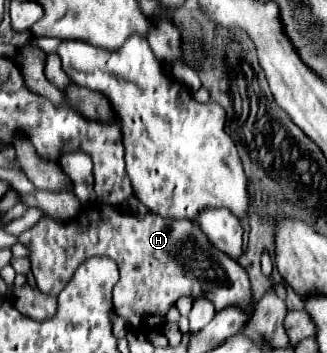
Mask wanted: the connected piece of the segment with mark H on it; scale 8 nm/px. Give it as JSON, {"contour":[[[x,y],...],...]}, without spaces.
{"contour":[[[91,205],[83,211],[79,219],[69,223],[57,223],[49,217],[41,217],[41,221],[35,227],[20,235],[19,242],[31,251],[29,259],[33,265],[33,277],[37,281],[37,287],[47,295],[59,295],[67,285],[67,281],[71,281],[75,269],[87,257],[95,257],[95,255],[111,257],[117,263],[121,275],[113,288],[115,313],[121,315],[135,331],[151,331],[161,327],[165,323],[165,315],[169,307],[183,295],[191,295],[193,299],[207,297],[217,311],[229,305],[239,305],[241,309],[247,309],[249,317],[251,313],[255,313],[255,299],[253,299],[253,289],[247,271],[235,259],[215,249],[207,241],[207,235],[199,229],[199,225],[189,219],[159,217],[157,213],[149,213],[145,219],[139,219],[133,213],[127,213],[125,209],[119,207]]]}

